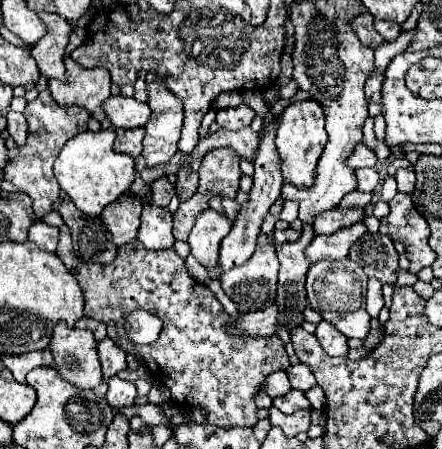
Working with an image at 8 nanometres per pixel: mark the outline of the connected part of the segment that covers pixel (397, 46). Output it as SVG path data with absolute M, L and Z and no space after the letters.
M406 32L406 34L400 34L394 42L384 42L382 46L378 46L378 48L374 50L374 54L376 54L376 62L374 62L374 64L376 64L376 68L378 68L380 72L384 72L386 66L390 64L390 60L392 60L394 56L402 54L402 52L408 48L412 36L414 36L414 32Z

